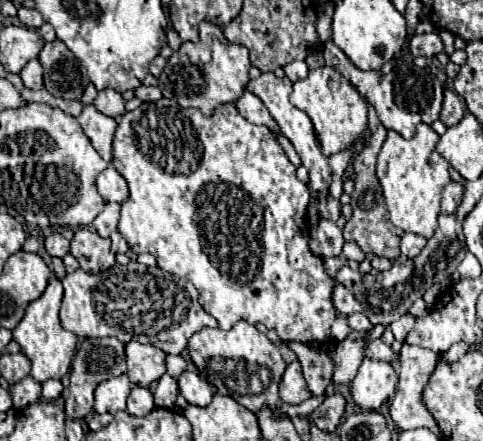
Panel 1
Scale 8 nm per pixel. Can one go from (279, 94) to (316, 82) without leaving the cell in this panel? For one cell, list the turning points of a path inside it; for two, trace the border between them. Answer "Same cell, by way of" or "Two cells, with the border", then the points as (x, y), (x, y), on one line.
Two cells, with the border (294, 82), (290, 96), (291, 103), (307, 113), (309, 119), (313, 122), (321, 151), (325, 157), (329, 158)

